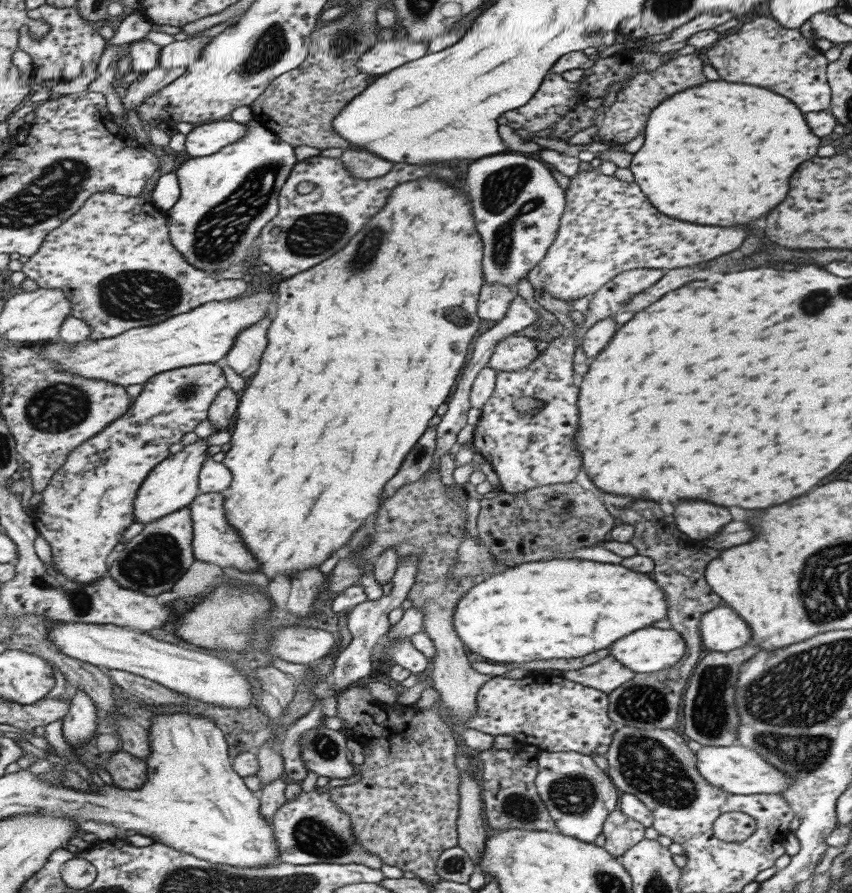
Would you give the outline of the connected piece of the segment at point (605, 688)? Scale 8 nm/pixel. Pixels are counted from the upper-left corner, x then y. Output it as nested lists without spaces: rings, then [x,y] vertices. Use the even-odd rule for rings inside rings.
[[[606,655],[601,660],[577,670],[561,671],[559,676],[589,688],[600,689],[601,692],[607,694],[614,688],[620,687],[634,674],[635,672],[625,668],[612,656]]]

